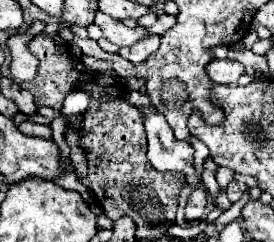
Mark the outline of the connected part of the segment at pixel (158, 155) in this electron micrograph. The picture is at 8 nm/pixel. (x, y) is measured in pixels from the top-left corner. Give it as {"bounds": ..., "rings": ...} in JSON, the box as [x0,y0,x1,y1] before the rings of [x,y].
{"bounds":[142,108,200,186],"rings":[[[142,108],[144,128],[148,134],[148,160],[160,172],[184,172],[190,186],[200,182],[200,176],[194,172],[192,156],[194,148],[188,142],[178,142],[172,128],[166,124],[166,118],[160,112]]]}

